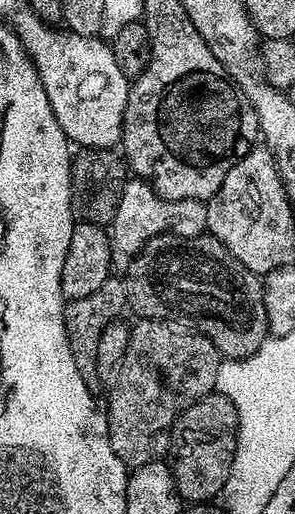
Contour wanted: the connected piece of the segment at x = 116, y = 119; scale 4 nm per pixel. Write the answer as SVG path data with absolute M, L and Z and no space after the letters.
M42 28L38 42L28 46L60 128L71 143L91 150L108 150L121 143L131 84L116 64L111 43L101 40L98 36L70 33L66 28Z

